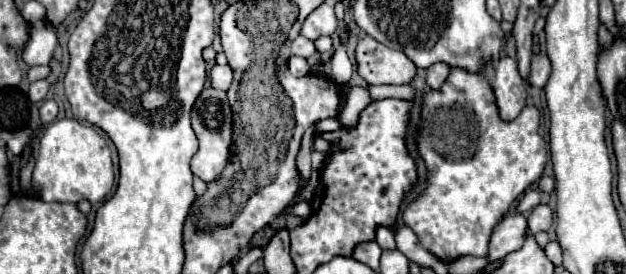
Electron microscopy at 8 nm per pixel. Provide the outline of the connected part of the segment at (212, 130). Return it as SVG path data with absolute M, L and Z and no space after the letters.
M213 87L203 89L203 93L197 97L197 101L193 105L191 123L193 123L193 131L199 139L199 151L191 159L191 171L193 171L195 177L203 179L205 183L211 183L225 169L225 165L229 161L231 139L233 139L233 117L231 117L231 107L229 107L229 101L227 101L227 93L219 91L219 89L213 89Z

